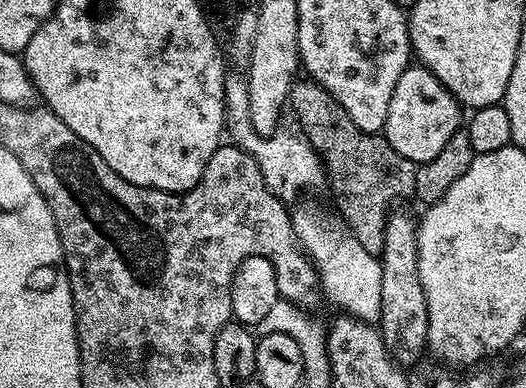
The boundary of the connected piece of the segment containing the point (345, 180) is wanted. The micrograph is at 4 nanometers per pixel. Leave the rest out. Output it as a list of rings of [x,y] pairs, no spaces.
[[[297,78],[287,103],[301,124],[303,136],[324,161],[326,180],[329,185],[332,183],[332,192],[344,215],[347,231],[356,239],[358,246],[366,250],[366,254],[379,257],[388,213],[395,205],[392,203],[415,193],[417,164],[398,154],[384,135],[358,130],[358,126],[352,124],[350,114],[342,110],[340,103],[317,80]]]

